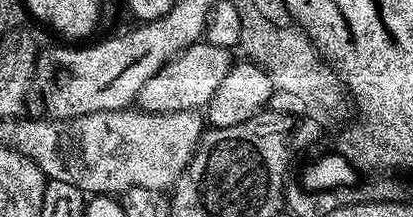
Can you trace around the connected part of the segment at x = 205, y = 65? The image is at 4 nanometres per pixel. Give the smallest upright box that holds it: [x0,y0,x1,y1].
[136,41,232,115]

